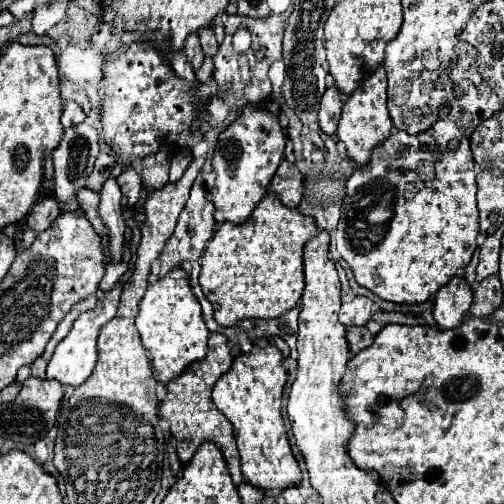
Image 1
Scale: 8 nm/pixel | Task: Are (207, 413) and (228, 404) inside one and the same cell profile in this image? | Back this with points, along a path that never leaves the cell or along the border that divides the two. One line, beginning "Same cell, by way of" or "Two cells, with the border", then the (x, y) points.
Two cells, with the border (233, 359), (229, 371), (216, 381), (211, 392), (211, 398), (218, 411), (223, 413), (228, 421), (232, 422), (241, 461), (243, 480)

